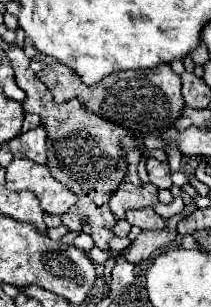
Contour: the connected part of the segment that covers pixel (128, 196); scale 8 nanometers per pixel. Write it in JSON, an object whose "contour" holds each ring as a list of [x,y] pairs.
{"contour":[[[122,182],[120,188],[110,198],[110,208],[116,218],[124,218],[124,212],[130,208],[146,208],[158,204],[158,188],[154,184],[144,184],[136,188],[130,182]]]}

